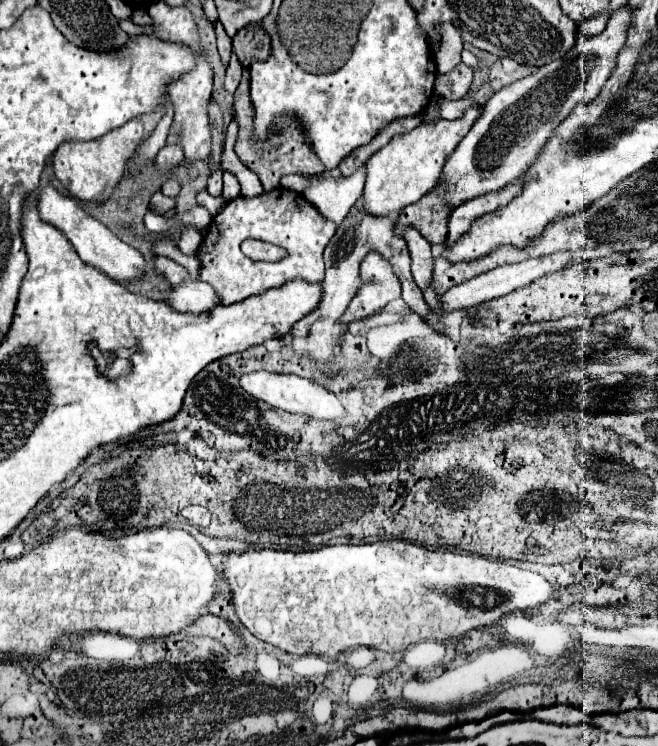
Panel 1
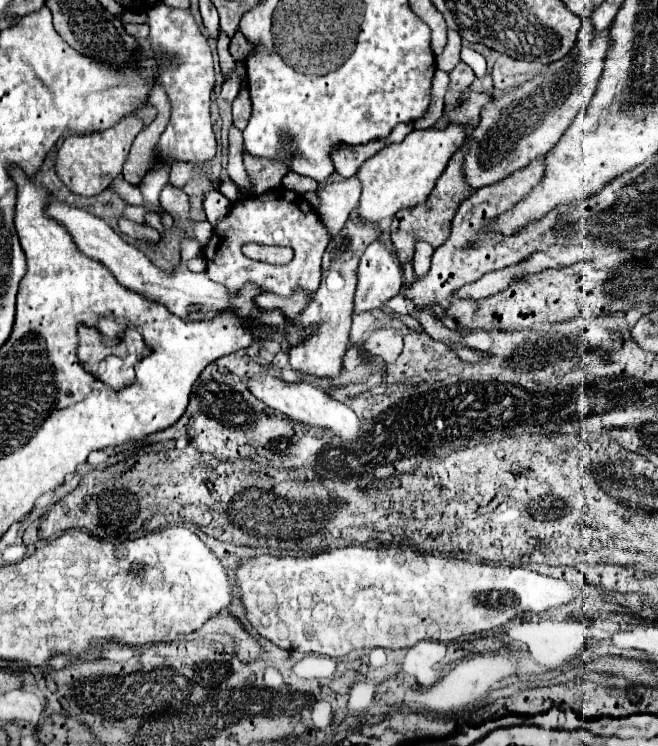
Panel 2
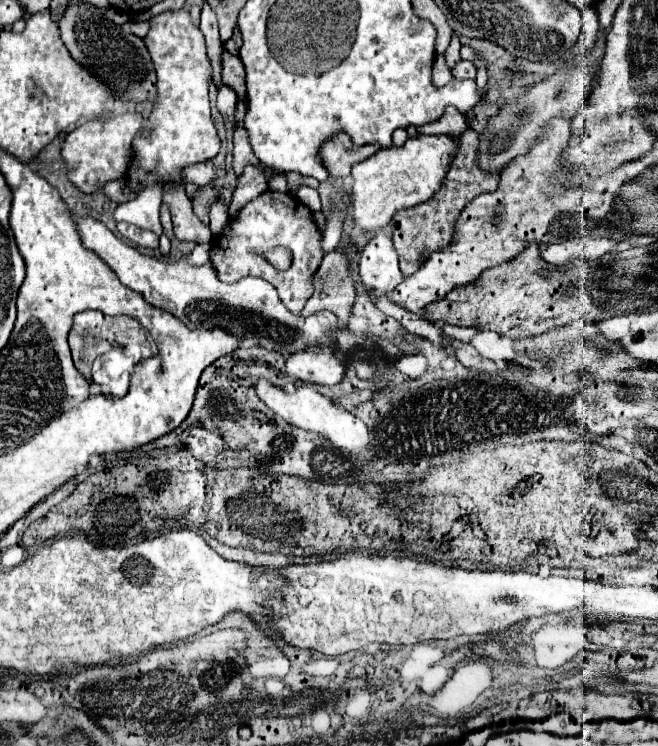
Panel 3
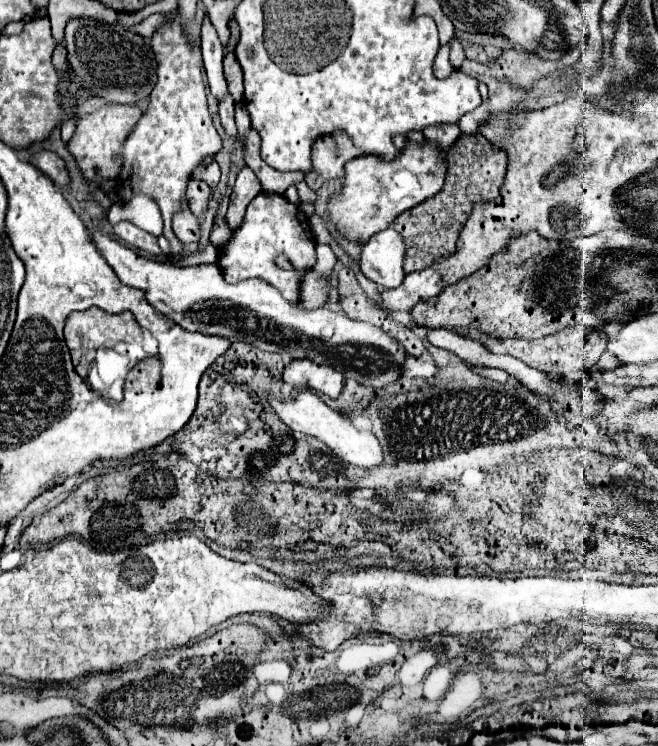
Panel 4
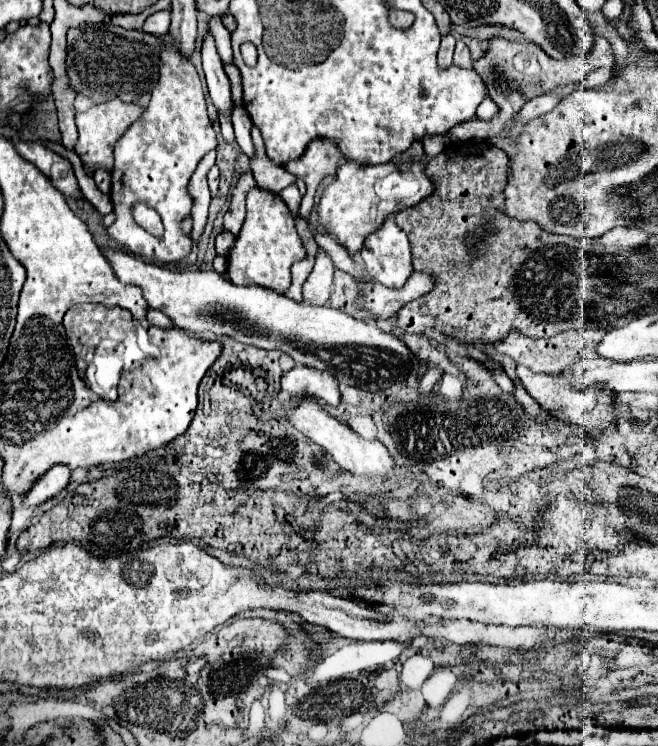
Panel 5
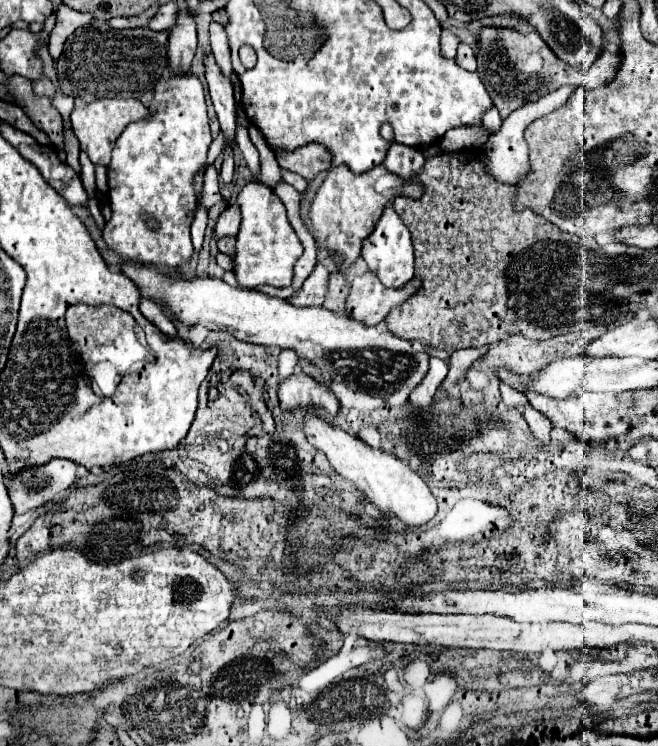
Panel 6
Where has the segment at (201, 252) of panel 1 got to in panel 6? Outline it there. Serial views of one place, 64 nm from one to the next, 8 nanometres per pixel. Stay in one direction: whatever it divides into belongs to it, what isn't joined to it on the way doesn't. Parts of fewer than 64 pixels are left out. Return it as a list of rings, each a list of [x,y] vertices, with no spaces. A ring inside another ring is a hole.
[[[246,184],[236,198],[242,214],[240,232],[236,236],[234,274],[244,288],[270,284],[274,288],[288,288],[294,278],[294,264],[302,256],[302,244],[286,218],[282,200],[266,184]]]

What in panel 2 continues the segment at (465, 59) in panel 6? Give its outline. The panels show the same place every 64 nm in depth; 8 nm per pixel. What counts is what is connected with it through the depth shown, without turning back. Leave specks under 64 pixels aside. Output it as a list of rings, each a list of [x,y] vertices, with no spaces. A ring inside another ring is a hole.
[[[448,30],[448,44],[440,56],[436,56],[436,66],[440,70],[450,72],[460,62],[460,34],[454,30]]]

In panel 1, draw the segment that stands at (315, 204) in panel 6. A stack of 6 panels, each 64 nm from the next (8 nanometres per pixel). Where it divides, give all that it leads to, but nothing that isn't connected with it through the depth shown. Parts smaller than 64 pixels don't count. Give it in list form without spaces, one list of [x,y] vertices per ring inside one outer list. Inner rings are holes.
[[[470,108],[460,120],[438,120],[436,124],[420,124],[408,134],[394,136],[388,146],[378,150],[366,162],[366,184],[364,184],[364,210],[370,216],[384,218],[392,212],[402,210],[408,204],[418,202],[430,192],[444,170],[448,156],[456,150],[460,140],[468,134],[468,128],[480,116],[482,108]]]

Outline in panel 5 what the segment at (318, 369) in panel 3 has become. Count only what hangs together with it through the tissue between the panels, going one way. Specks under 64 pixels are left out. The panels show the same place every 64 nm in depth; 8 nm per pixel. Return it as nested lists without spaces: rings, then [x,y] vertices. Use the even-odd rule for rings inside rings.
[[[294,366],[290,372],[282,376],[282,392],[288,392],[290,398],[320,398],[328,406],[338,406],[340,404],[340,392],[338,392],[338,382],[332,374],[320,372],[308,366]]]

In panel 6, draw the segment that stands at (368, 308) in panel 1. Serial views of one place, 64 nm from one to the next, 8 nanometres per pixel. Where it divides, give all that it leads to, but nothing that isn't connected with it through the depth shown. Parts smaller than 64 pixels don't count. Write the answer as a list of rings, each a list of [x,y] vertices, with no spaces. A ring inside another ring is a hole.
[[[392,204],[384,208],[382,218],[378,220],[374,232],[364,240],[362,246],[362,258],[366,260],[368,268],[378,274],[380,282],[390,288],[400,288],[414,276],[414,252],[412,252],[412,242],[410,242],[410,232],[406,224],[400,220]]]

